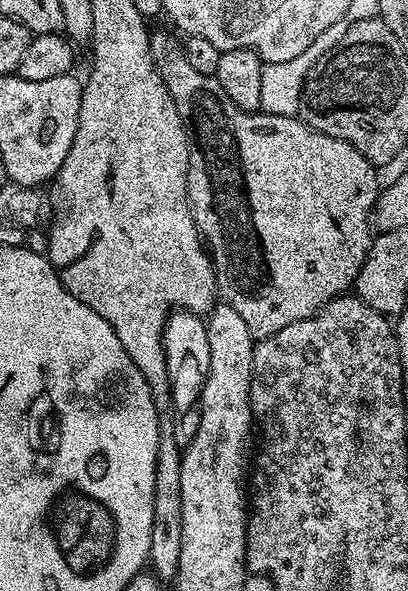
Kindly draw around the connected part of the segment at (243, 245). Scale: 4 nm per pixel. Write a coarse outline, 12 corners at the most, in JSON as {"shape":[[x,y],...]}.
{"shape":[[153,30],[188,203],[256,341],[355,284],[382,183]]}

